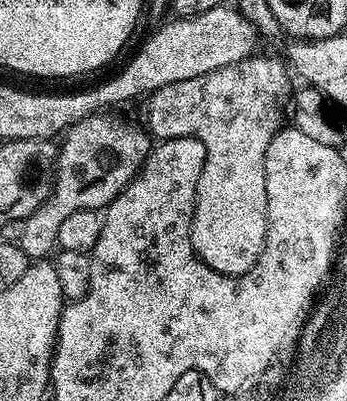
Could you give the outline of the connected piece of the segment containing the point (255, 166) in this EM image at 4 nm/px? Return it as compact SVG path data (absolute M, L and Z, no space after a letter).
M256 53L249 59L236 61L236 65L228 65L200 77L188 77L188 81L164 85L145 100L144 126L155 140L189 137L199 139L204 145L206 156L200 169L194 216L190 222L190 244L194 254L221 275L248 273L256 265L266 244L268 217L264 213L264 183L260 172L263 170L266 150L272 137L276 137L283 130L284 104L292 91L291 72L287 64L281 58L278 59L269 59L266 55Z

